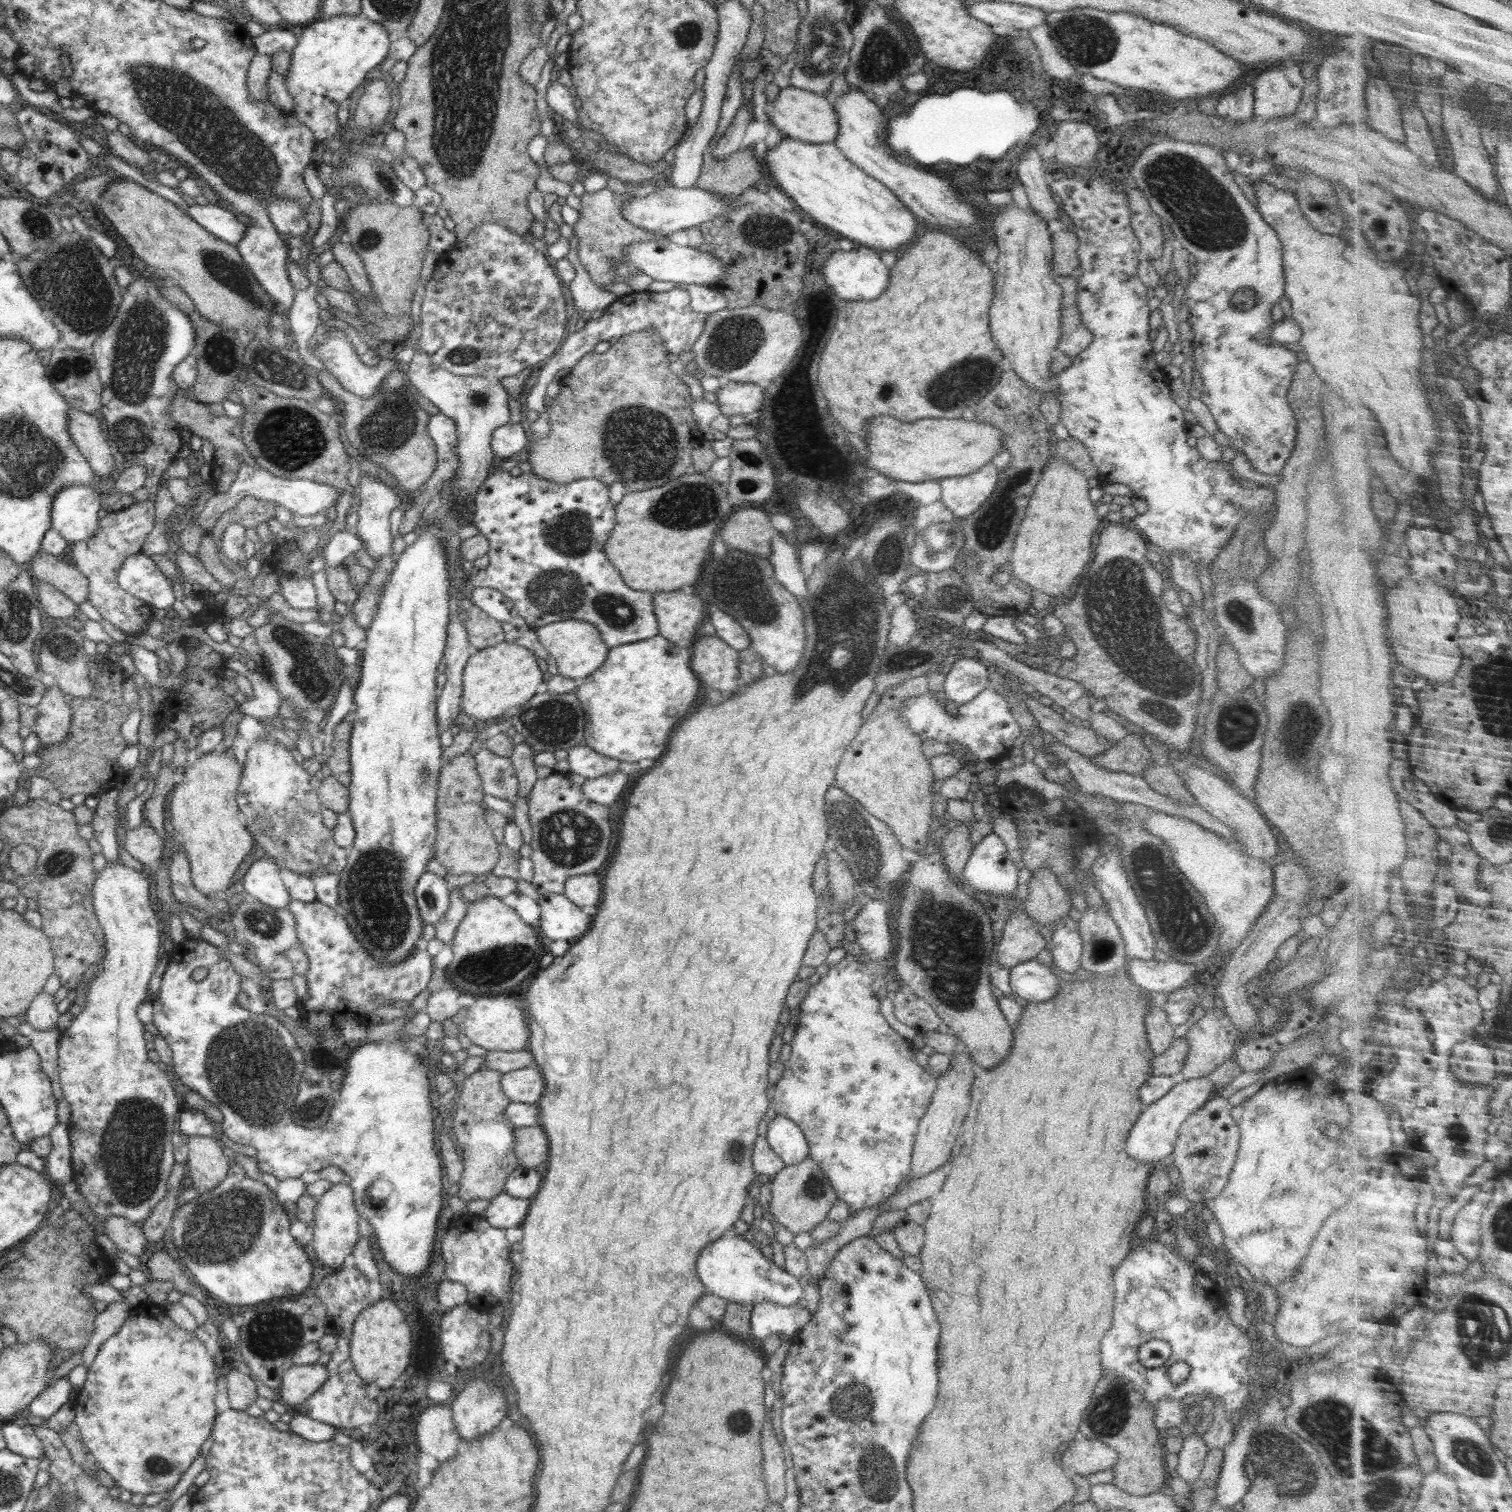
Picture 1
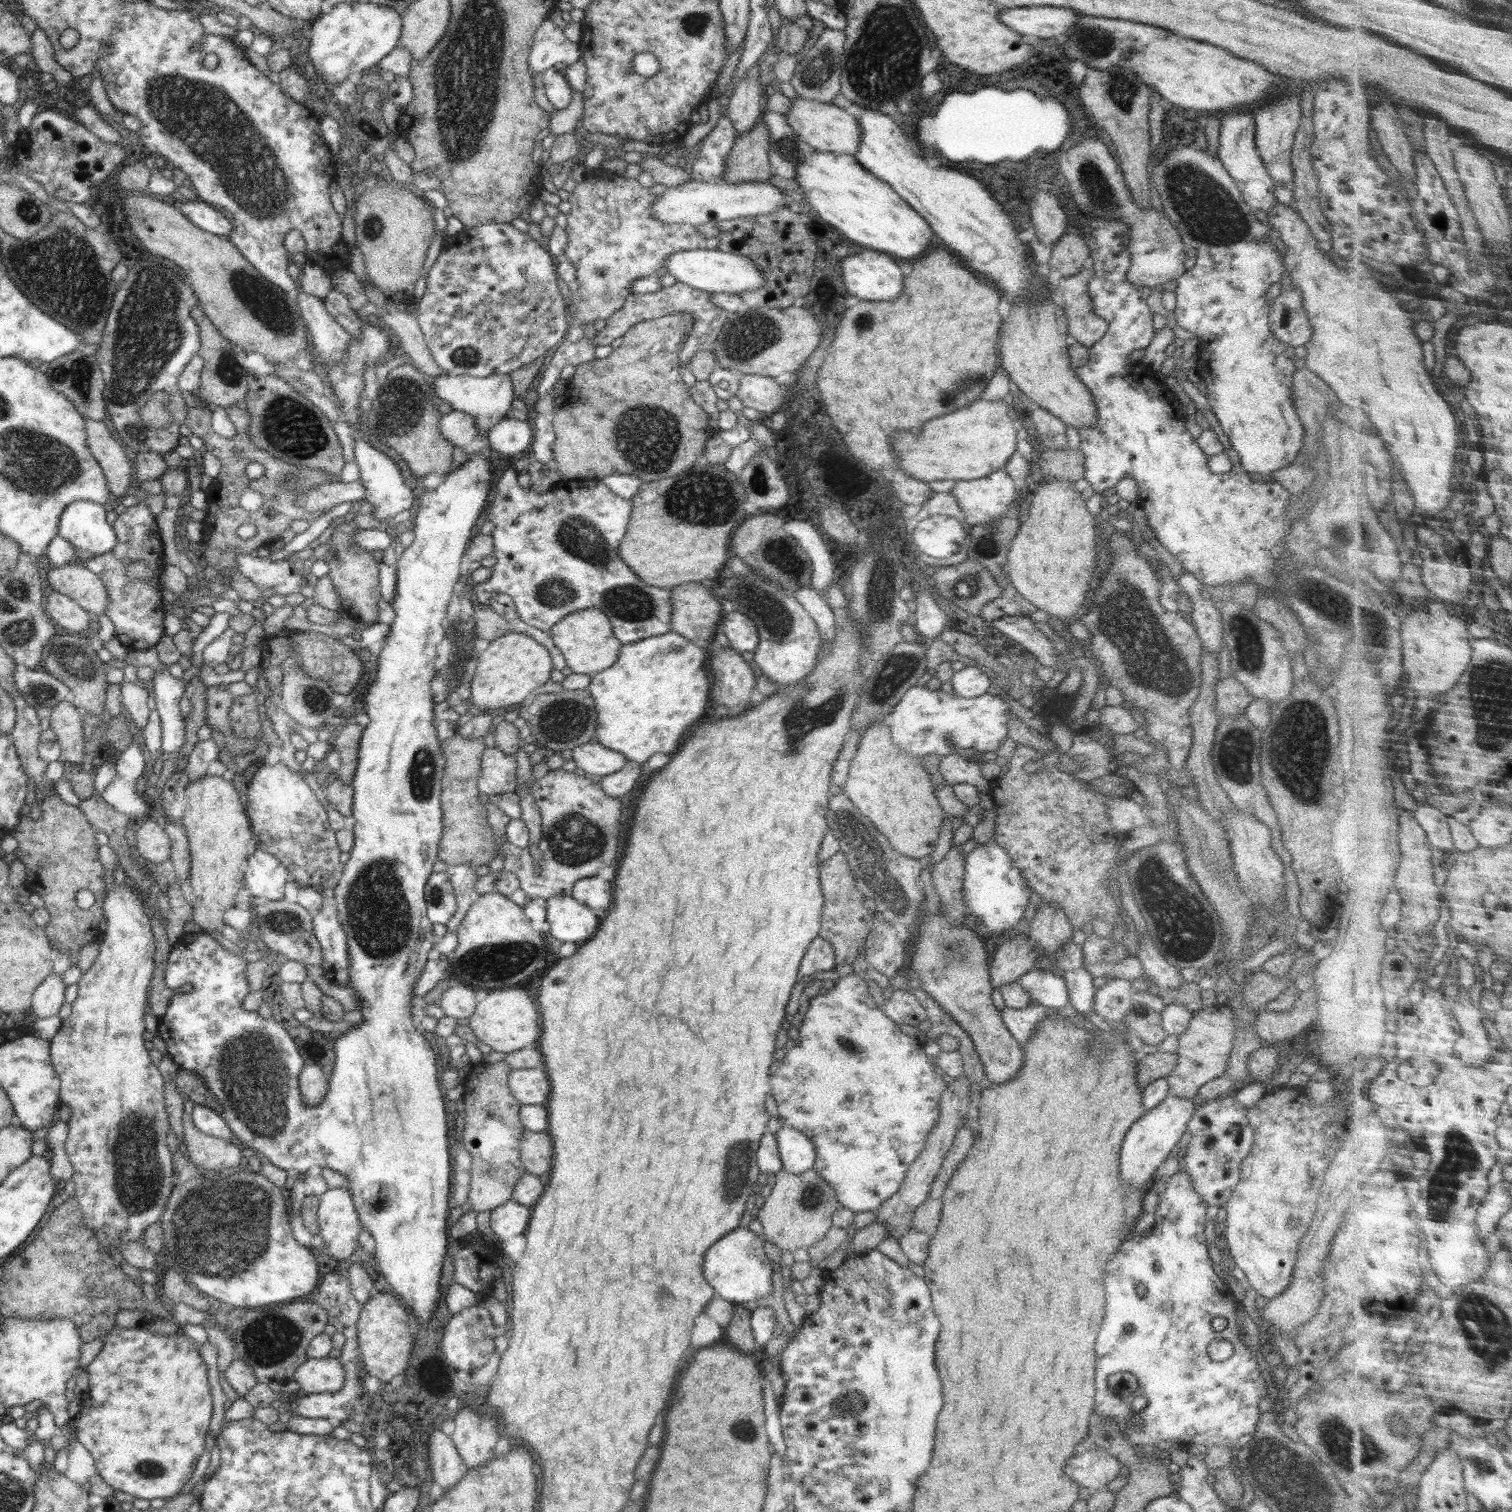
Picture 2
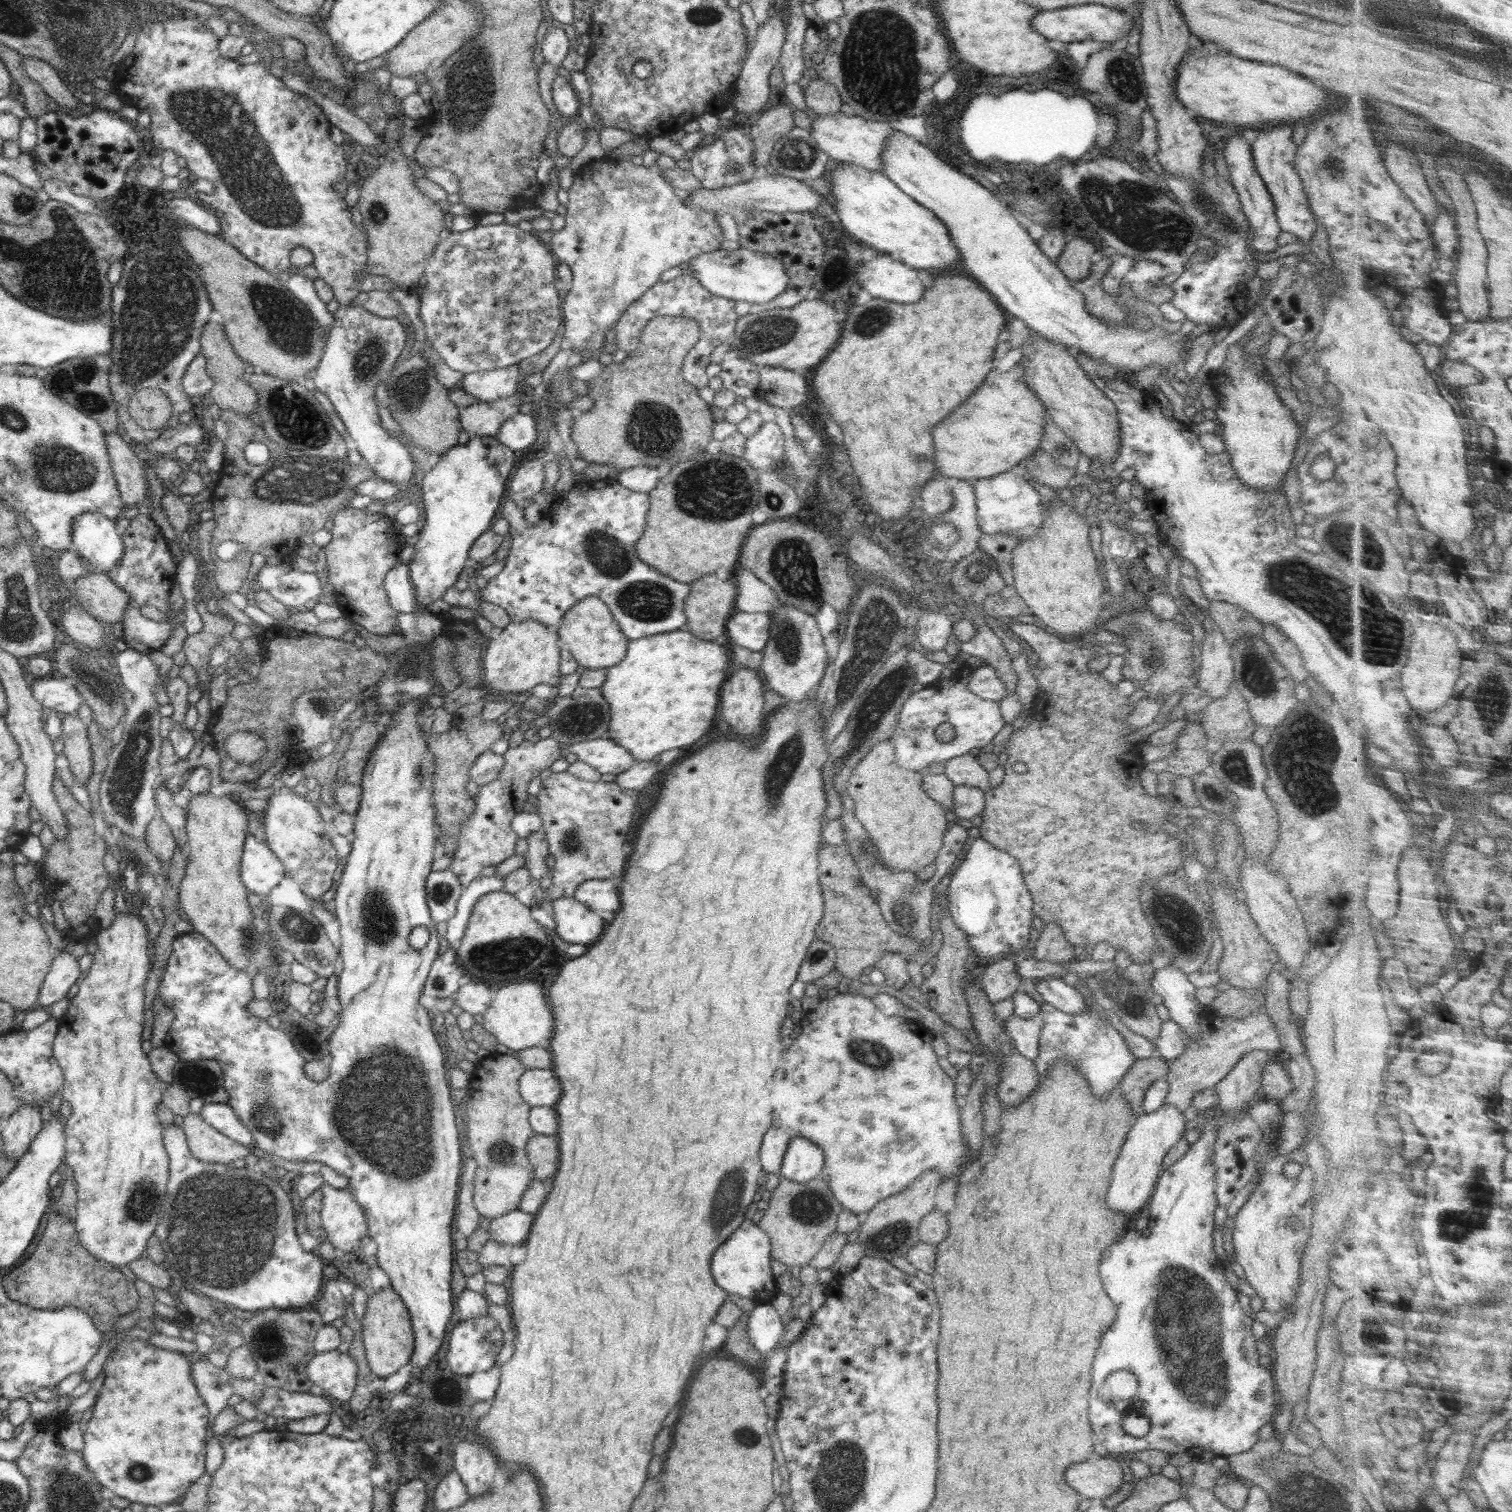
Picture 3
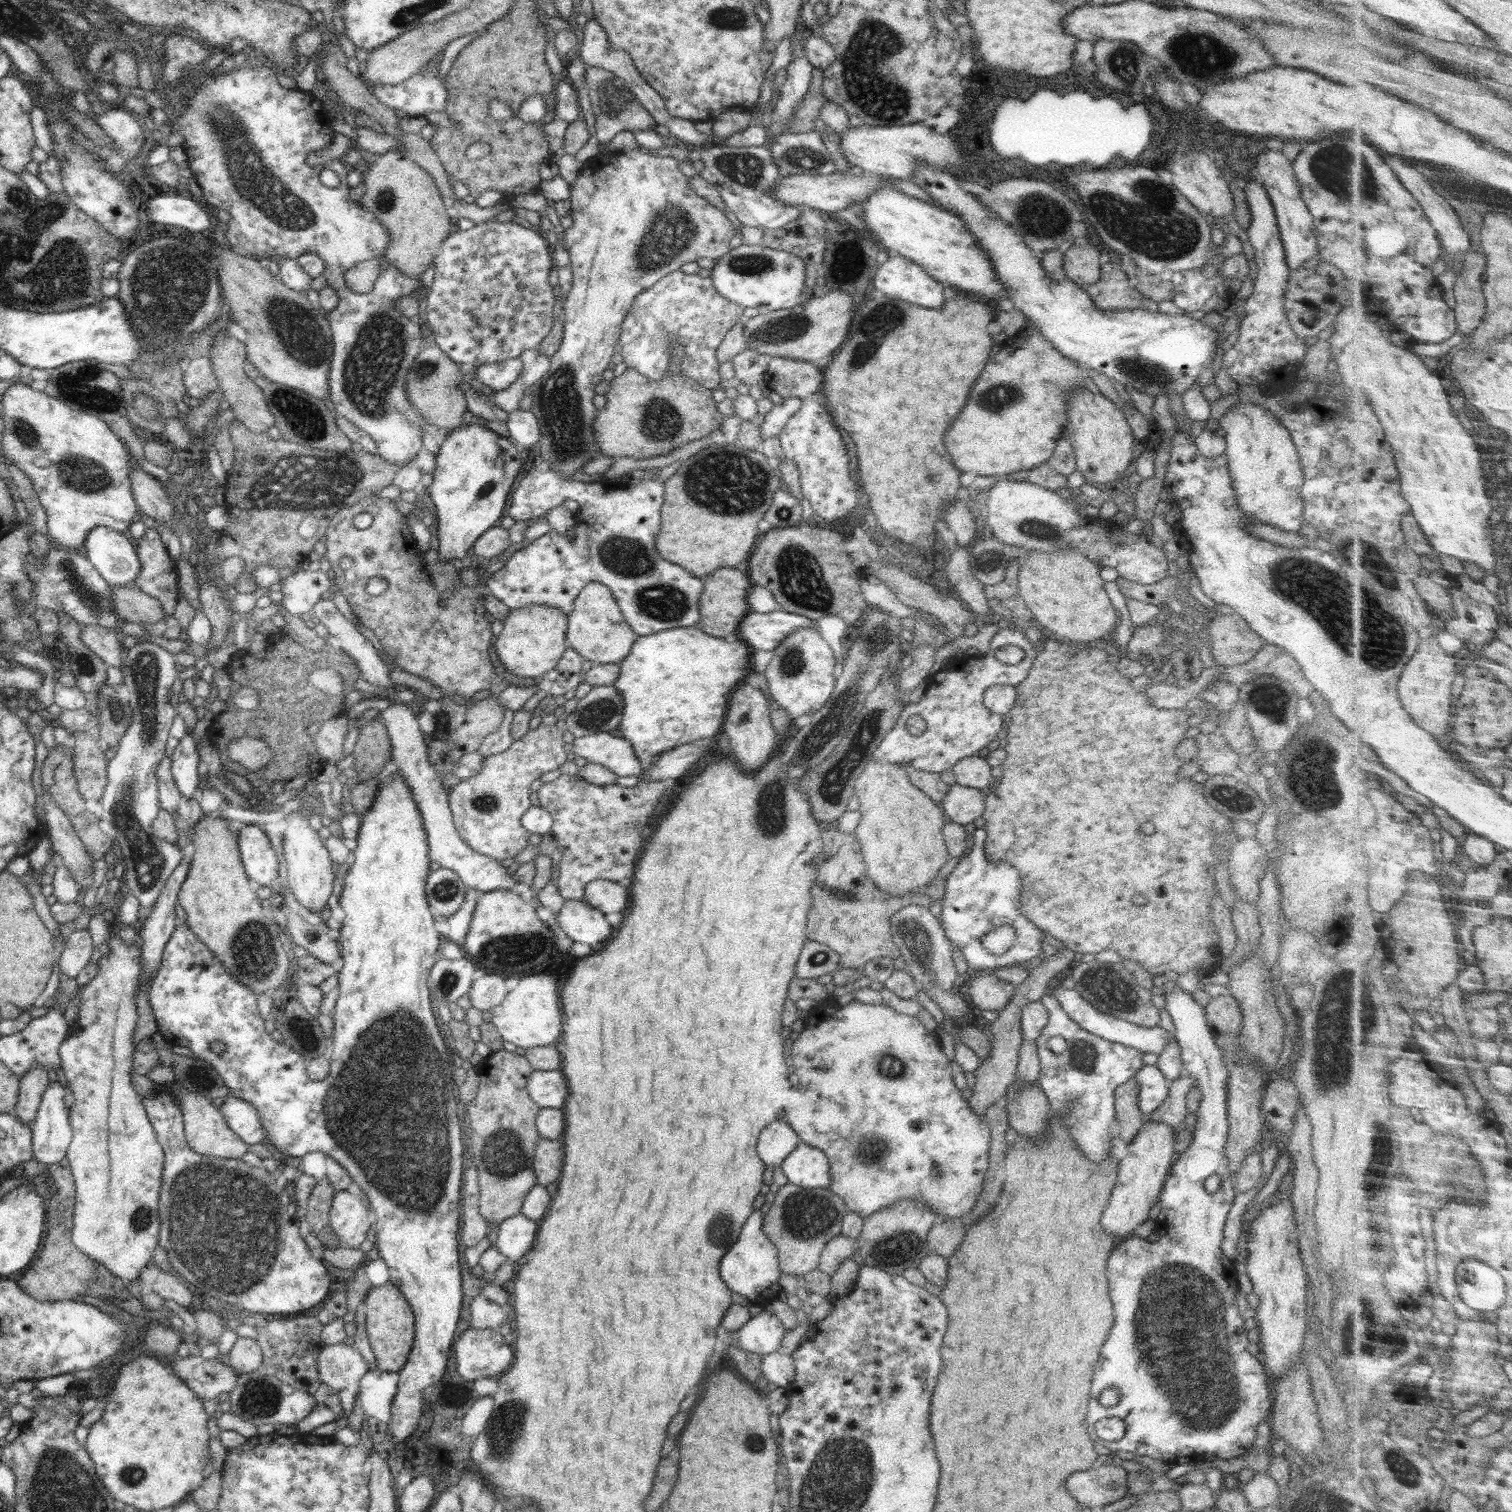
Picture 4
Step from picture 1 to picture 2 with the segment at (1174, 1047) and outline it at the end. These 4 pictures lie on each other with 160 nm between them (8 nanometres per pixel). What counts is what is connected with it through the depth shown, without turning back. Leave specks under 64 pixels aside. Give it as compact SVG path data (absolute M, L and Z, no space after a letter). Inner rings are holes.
M1156 1051L1142 1054L1137 1061L1137 1083L1140 1088L1148 1086L1156 1079L1165 1079L1174 1069L1178 1060L1177 1053Z

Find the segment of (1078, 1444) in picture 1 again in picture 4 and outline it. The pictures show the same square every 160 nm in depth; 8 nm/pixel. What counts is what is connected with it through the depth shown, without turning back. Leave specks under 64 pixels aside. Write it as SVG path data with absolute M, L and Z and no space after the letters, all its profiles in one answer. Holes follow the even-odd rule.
M1103 1461L1090 1470L1070 1474L1066 1488L1074 1494L1080 1506L1094 1511L1129 1495L1127 1472L1120 1465L1106 1465Z

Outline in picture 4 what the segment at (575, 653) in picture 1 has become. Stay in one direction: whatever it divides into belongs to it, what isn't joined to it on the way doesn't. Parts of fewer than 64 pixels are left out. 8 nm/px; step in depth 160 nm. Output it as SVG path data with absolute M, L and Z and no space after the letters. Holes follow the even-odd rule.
M591 582L581 590L567 616L566 641L569 648L593 664L614 664L628 656L638 638L639 635L622 616L622 611L607 586L601 582Z

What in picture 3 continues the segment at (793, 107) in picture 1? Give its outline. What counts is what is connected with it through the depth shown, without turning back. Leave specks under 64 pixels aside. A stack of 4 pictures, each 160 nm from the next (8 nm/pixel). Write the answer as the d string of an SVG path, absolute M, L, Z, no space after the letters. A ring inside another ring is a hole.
M841 111L836 114L819 114L812 120L811 126L811 137L829 159L880 172L882 151L887 143L887 138L897 131L888 122L869 121L858 115L847 116Z

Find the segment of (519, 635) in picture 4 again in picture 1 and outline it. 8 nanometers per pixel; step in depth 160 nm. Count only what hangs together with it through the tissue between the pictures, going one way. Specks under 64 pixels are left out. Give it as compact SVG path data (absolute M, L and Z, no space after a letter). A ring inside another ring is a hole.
M502 642L479 650L468 657L463 670L461 709L478 720L499 720L519 710L542 689L543 671L536 663L535 654L522 646Z

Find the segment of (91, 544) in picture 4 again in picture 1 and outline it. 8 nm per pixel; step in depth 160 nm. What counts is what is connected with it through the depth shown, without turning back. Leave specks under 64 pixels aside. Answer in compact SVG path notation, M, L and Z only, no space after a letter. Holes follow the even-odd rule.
M64 485L52 502L51 527L70 544L94 536L98 530L101 501L95 486Z

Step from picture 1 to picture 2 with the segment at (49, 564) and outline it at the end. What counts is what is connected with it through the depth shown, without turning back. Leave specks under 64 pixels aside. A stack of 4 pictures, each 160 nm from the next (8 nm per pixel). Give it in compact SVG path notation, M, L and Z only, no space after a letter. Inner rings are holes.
M45 565L46 578L55 591L75 600L93 616L105 614L109 596L102 579L81 565L52 567Z

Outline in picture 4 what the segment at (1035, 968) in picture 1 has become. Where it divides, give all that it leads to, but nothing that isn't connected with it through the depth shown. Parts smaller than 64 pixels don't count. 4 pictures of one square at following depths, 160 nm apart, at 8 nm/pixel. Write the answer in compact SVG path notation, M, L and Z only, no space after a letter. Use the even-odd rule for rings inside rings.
M1051 987L1049 993L1053 993L1058 1000L1062 1010L1074 1021L1079 1024L1084 1030L1104 1038L1104 1040L1131 1046L1141 1052L1149 1052L1159 1055L1164 1047L1169 1043L1169 1040L1174 1037L1171 1032L1166 1031L1160 1026L1146 1028L1132 1024L1124 1019L1116 1018L1115 1016L1100 1012L1094 1008L1088 1001L1084 1000L1079 992L1074 989L1064 989L1063 987Z

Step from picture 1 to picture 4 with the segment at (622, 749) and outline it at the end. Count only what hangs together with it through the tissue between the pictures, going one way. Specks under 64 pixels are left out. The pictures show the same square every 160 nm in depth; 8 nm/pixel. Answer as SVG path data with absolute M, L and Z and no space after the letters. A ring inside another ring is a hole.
M697 625L639 636L628 656L619 662L619 675L613 685L624 701L623 715L618 727L622 738L631 742L642 771L648 770L664 750L717 735L728 706L728 698L724 694L744 682L746 674L753 671L752 665L753 651L742 640L710 636Z

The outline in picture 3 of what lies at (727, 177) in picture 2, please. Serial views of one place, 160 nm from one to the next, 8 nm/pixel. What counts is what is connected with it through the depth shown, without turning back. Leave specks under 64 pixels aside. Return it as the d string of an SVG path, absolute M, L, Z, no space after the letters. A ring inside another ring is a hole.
M781 102L777 107L761 112L753 121L745 124L753 144L754 165L768 165L773 146L795 126L792 111L792 105Z

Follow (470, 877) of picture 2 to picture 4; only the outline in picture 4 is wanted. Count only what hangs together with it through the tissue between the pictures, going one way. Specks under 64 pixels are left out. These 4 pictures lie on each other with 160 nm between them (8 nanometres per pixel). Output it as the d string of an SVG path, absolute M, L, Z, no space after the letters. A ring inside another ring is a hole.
M541 723L515 740L503 753L485 756L482 770L448 789L453 823L460 839L472 850L503 861L514 858L529 846L530 831L522 826L521 816L531 807L532 782L545 772L559 769L568 760L562 739L564 729Z

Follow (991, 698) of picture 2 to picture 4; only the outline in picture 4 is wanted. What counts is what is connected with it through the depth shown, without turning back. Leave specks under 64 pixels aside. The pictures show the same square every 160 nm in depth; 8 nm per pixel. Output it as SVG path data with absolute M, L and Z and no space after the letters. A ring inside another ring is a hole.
M1011 624L998 629L990 642L988 653L951 659L946 666L930 675L922 699L917 703L910 702L903 708L894 728L886 733L874 751L872 761L907 764L918 770L940 774L962 758L976 755L997 738L996 735L1003 728L1003 718L983 703L985 690L997 684L1019 685L1026 679L1032 661L1041 648L1030 644L1026 634L1014 629ZM1008 645L1019 646L1024 650L1025 656L1021 662L1008 665L996 659L994 654L1002 646ZM914 715L926 722L926 730L922 735L912 735L906 730L906 720Z

